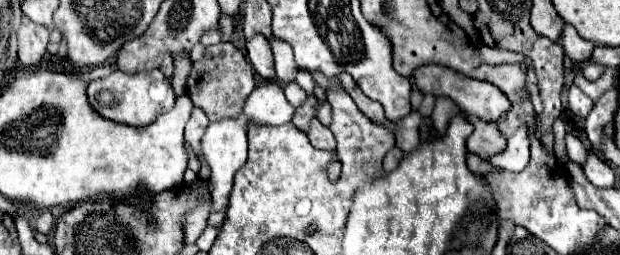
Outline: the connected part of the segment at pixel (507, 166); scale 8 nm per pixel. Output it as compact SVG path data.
M517 130L517 134L513 138L507 140L507 148L491 158L487 158L485 162L489 162L495 168L509 170L519 173L527 166L529 162L529 140L527 140L527 130Z

